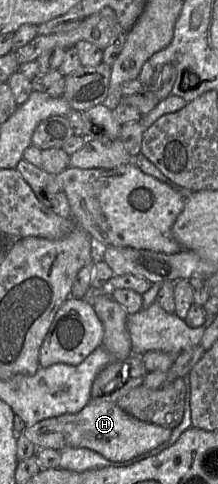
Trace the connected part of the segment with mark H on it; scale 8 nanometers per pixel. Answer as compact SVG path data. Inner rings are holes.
M91 399L77 413L63 414L26 426L23 434L37 448L62 450L66 447L93 450L104 458L121 462L132 459L167 441L171 430L140 421L105 399Z

